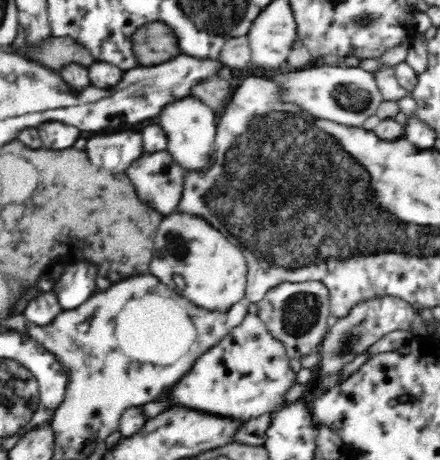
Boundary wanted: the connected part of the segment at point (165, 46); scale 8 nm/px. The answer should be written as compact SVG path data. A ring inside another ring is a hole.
M149 22L132 35L138 66L149 67L172 60L181 52L175 32L165 22Z

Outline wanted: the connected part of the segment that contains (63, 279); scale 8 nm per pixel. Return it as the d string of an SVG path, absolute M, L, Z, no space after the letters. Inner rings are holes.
M80 261L65 268L64 274L52 286L52 292L64 310L81 306L96 294L95 280L98 268L88 261Z

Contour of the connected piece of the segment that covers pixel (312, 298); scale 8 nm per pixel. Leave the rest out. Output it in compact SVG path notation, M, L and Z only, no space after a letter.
M310 281L282 283L275 287L264 296L262 302L256 304L257 308L254 310L255 313L266 323L272 336L277 338L285 346L290 359L302 358L302 356L308 356L308 354L314 354L314 352L318 354L329 328L326 320L331 315L331 300L327 286L324 283Z

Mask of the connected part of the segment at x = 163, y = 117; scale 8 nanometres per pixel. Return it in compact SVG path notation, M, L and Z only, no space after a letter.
M184 97L167 104L156 121L162 127L167 138L167 150L186 172L204 174L216 164L218 158L216 140L216 113L198 102L194 97Z

